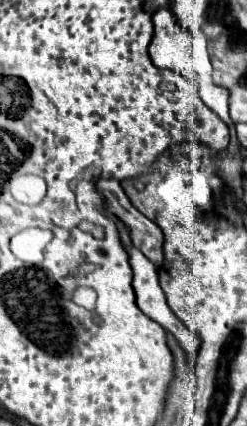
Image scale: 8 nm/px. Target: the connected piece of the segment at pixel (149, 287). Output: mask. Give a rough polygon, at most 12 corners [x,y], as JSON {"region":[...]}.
{"region":[[127,249],[139,309],[173,333],[195,361],[199,337],[167,305],[157,267]]}

